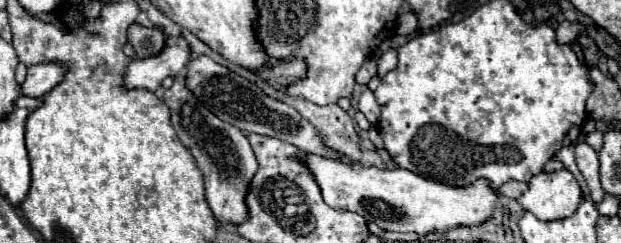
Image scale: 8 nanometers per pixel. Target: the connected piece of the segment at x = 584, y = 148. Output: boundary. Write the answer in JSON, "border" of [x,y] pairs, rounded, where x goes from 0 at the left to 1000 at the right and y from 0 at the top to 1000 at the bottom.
{"border":[[[929,584],[926,593],[926,667],[929,667],[929,683],[945,749],[955,840],[965,840],[974,807],[974,782],[968,774],[968,741],[965,741],[965,642],[961,642],[961,626],[948,593]]]}

